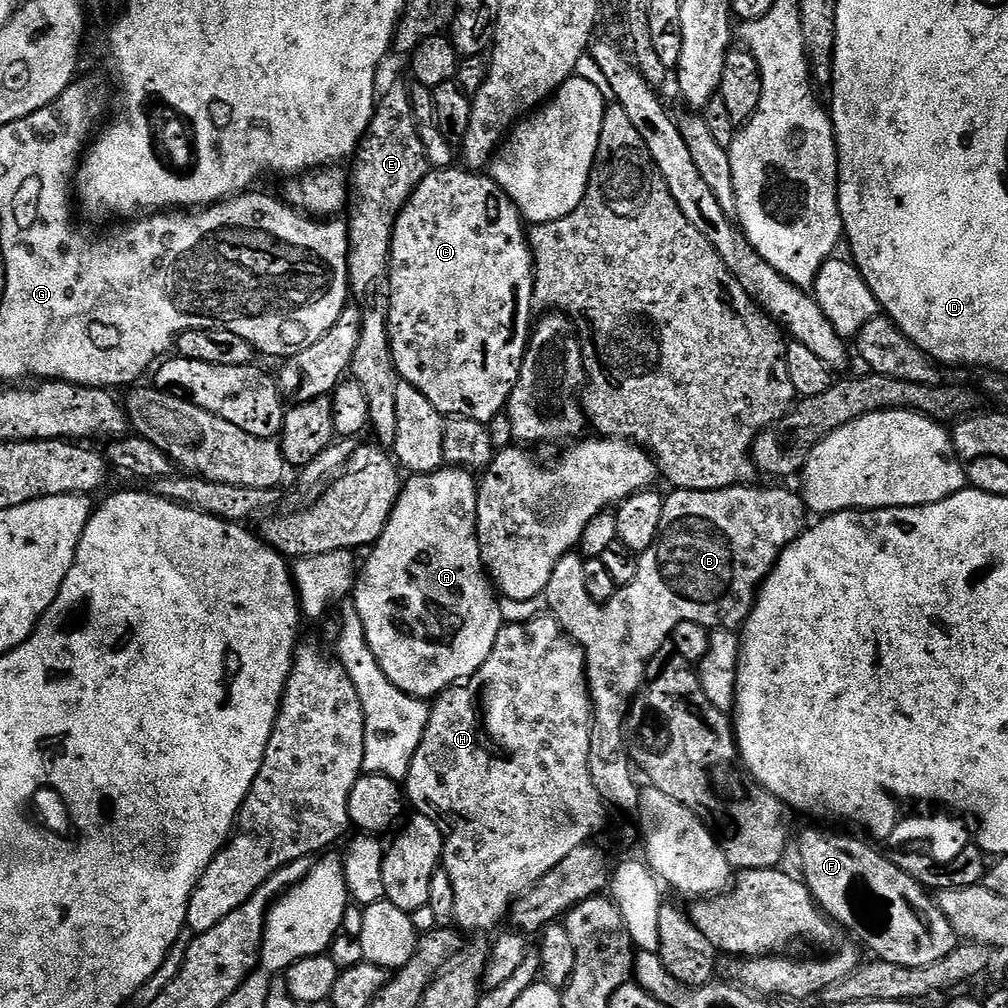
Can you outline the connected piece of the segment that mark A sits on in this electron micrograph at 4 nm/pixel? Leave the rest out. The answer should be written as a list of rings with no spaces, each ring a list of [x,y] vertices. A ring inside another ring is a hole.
[[[445,466],[439,472],[425,472],[411,477],[412,480],[400,489],[400,497],[392,517],[388,520],[386,530],[376,541],[374,547],[367,553],[368,561],[363,561],[362,571],[358,576],[358,583],[354,589],[354,603],[358,614],[362,618],[362,626],[366,630],[366,642],[370,650],[374,650],[374,658],[386,678],[411,696],[421,698],[435,698],[454,684],[468,680],[483,666],[490,650],[494,650],[494,642],[498,638],[504,619],[500,613],[501,597],[494,587],[482,562],[480,553],[480,539],[476,533],[476,515],[478,514],[478,480],[471,471],[462,468]]]

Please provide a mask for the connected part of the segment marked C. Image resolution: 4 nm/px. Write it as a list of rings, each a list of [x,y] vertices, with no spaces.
[[[463,166],[437,168],[429,171],[422,182],[414,190],[414,194],[406,202],[406,206],[396,219],[392,235],[392,273],[388,279],[392,301],[388,307],[388,337],[392,343],[392,364],[401,380],[410,382],[445,418],[470,418],[486,425],[493,423],[496,415],[505,411],[514,386],[520,377],[524,355],[528,349],[529,339],[534,331],[534,301],[536,299],[536,261],[532,248],[528,245],[528,232],[525,221],[516,204],[494,182],[491,175],[480,170],[469,170]]]

